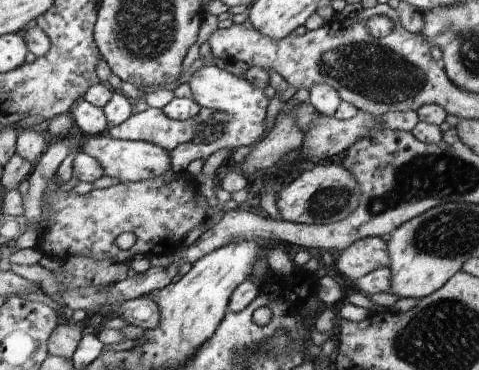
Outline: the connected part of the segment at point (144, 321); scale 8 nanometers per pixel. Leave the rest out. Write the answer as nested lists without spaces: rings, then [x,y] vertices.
[[[144,296],[125,300],[118,308],[118,315],[129,325],[144,330],[156,329],[160,323],[160,309],[155,301]]]

